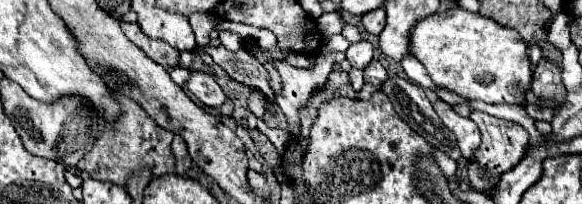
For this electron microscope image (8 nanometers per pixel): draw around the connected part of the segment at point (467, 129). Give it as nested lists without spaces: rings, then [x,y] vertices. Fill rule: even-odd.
[[[435,101],[433,103],[433,109],[437,111],[437,115],[441,117],[441,121],[457,135],[459,143],[471,143],[471,145],[459,145],[461,153],[465,159],[473,157],[477,145],[481,143],[481,133],[477,129],[477,125],[469,119],[469,117],[459,117],[451,105],[447,105],[445,101]]]

